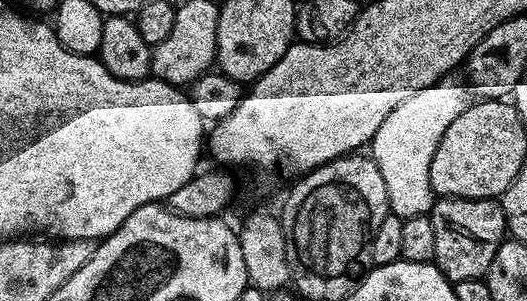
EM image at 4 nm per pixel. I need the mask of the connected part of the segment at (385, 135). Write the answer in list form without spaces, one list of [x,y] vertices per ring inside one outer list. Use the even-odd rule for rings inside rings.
[[[440,80],[419,89],[389,112],[370,144],[369,152],[385,182],[388,211],[399,218],[428,215],[435,203],[429,184],[429,165],[445,129],[471,104],[470,91],[464,84]]]

